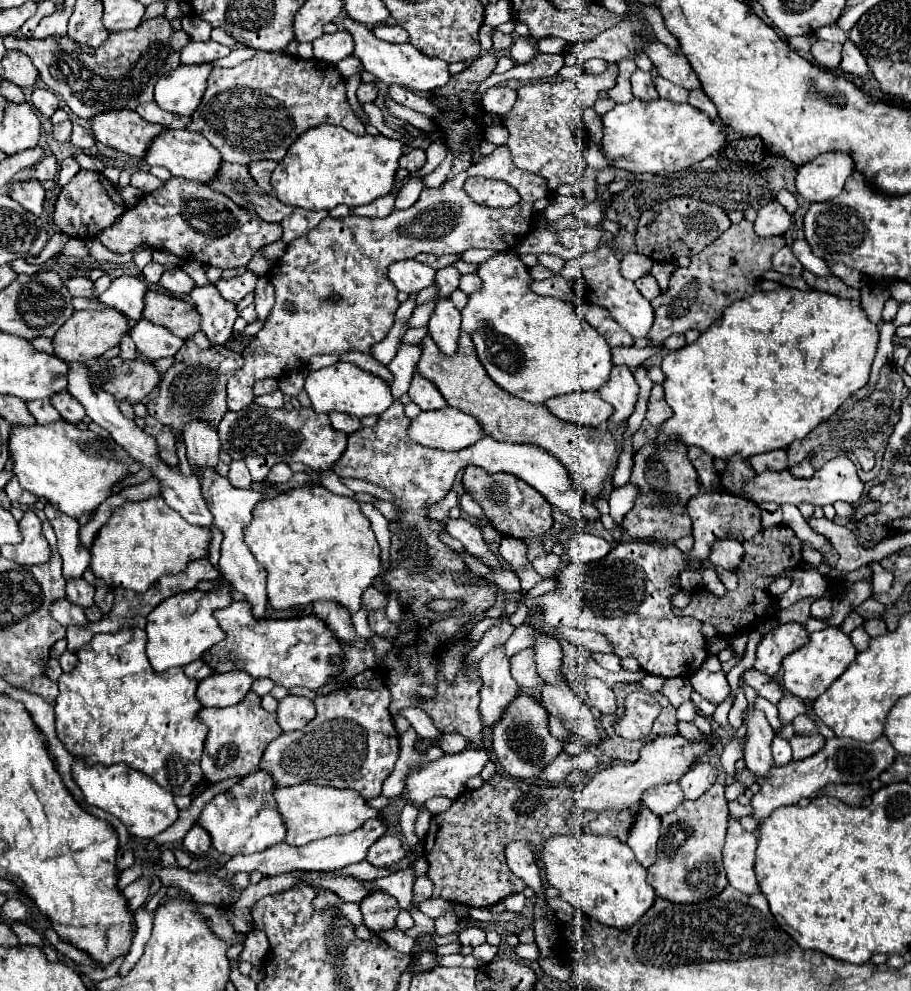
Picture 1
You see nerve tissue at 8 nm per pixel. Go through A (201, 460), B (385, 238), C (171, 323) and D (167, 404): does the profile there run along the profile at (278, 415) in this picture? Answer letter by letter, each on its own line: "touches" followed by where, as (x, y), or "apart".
A: touches (218, 437)
B: touches (241, 409)
C: apart
D: touches (221, 419)

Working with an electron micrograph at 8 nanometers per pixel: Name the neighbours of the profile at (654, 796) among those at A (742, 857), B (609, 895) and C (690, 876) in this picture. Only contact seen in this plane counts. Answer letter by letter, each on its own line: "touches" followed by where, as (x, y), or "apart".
A: apart
B: apart
C: touches (673, 810)

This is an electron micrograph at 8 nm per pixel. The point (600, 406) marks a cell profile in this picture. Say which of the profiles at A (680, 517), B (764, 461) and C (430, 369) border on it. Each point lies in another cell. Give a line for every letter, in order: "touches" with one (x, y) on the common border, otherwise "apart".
A: apart
B: apart
C: touches (570, 421)

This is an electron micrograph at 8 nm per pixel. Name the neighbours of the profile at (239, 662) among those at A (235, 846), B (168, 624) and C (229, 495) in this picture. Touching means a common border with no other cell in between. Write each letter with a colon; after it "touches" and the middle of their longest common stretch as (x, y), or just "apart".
A: apart
B: touches (219, 626)
C: touches (252, 612)

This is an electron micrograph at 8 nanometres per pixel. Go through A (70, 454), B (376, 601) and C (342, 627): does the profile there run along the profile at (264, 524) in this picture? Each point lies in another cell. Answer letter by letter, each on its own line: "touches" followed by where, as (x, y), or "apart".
A: apart
B: touches (361, 594)
C: touches (335, 602)

